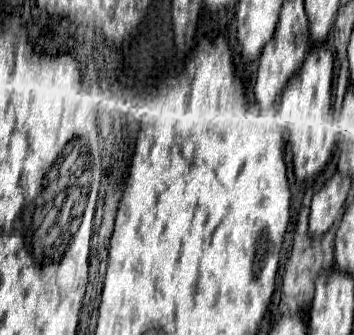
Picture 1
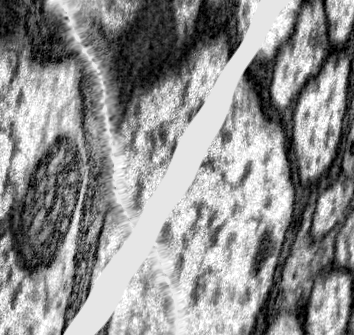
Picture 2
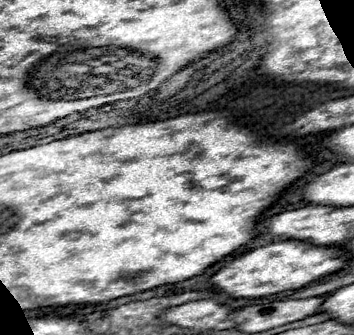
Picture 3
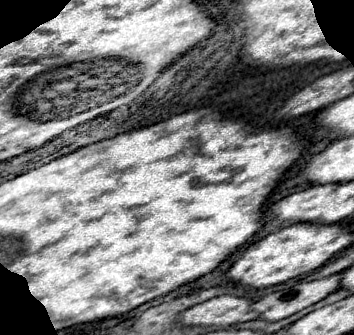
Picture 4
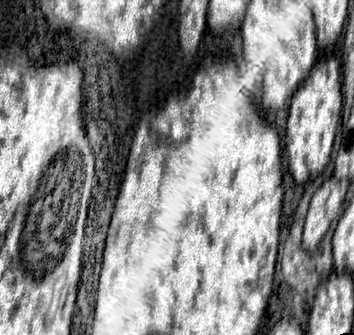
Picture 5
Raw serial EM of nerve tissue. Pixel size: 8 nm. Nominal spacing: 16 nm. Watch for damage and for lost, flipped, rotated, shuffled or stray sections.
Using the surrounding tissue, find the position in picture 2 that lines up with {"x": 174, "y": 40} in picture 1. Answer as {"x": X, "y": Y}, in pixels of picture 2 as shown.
{"x": 173, "y": 32}

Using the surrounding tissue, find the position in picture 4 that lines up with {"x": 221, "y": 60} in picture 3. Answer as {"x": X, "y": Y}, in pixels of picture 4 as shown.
{"x": 203, "y": 55}

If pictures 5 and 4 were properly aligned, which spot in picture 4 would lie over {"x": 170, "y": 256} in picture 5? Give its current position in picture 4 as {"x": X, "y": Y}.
{"x": 95, "y": 214}

